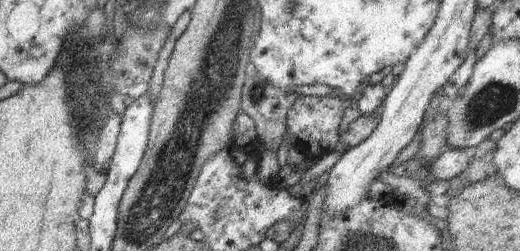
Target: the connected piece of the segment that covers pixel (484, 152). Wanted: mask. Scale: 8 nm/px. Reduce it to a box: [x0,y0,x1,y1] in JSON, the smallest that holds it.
[447,141,498,198]

